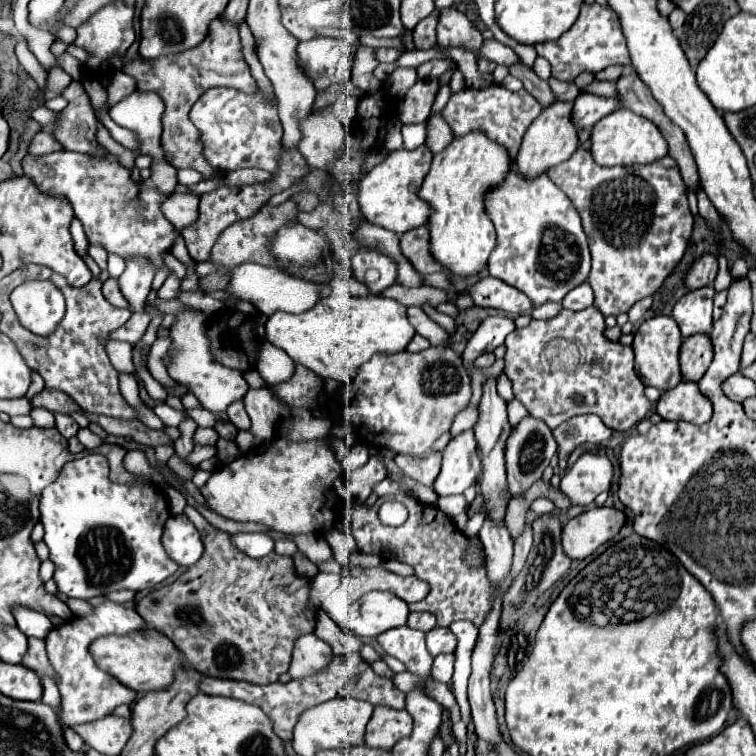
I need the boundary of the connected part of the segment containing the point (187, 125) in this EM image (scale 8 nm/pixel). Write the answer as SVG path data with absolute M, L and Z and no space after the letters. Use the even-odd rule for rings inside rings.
M217 18L217 22L215 20L211 22L207 38L193 50L185 50L181 54L169 54L157 60L131 62L123 68L123 72L127 72L129 76L137 80L139 90L151 90L151 92L161 94L165 102L161 146L165 154L169 156L167 160L175 168L193 168L193 170L199 170L205 178L215 176L215 170L211 170L211 166L201 158L201 142L197 136L197 128L189 120L189 110L205 90L215 88L215 86L229 86L229 88L237 88L245 92L257 90L255 78L251 76L249 66L241 54L237 28L223 22L223 18Z

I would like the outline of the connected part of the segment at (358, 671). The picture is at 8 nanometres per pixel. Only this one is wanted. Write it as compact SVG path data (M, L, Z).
M355 654L355 658L353 656L335 656L329 662L329 666L325 666L325 670L321 670L321 674L311 674L309 678L291 680L287 684L273 682L273 684L257 686L257 684L249 684L249 682L239 682L239 680L221 680L221 678L205 676L199 682L199 690L205 694L211 694L211 696L229 696L229 698L237 698L237 700L259 706L271 718L273 730L281 740L293 738L293 728L295 728L299 716L307 708L333 700L333 698L339 698L339 696L351 696L357 700L365 700L365 702L371 702L373 706L385 704L385 706L391 706L397 710L405 708L405 694L401 690L397 690L389 678L375 674L371 670L371 666L363 658L359 658L359 654Z

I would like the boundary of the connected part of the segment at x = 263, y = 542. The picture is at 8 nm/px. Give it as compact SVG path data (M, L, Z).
M247 532L247 534L235 534L233 536L233 544L245 552L247 556L251 558L261 558L261 556L267 556L273 552L273 546L275 542L267 536L267 534L261 534L261 532Z

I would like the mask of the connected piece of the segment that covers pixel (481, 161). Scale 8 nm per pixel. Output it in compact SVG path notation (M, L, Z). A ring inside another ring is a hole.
M471 132L461 138L455 138L441 154L433 156L431 170L427 178L423 180L423 186L419 190L419 196L429 204L431 214L429 214L429 254L451 274L451 276L461 276L461 278L471 278L481 274L487 268L489 254L493 252L495 246L495 228L489 216L485 214L483 208L483 194L489 186L501 182L509 170L509 158L507 152L501 144L489 142L489 138L481 132Z

